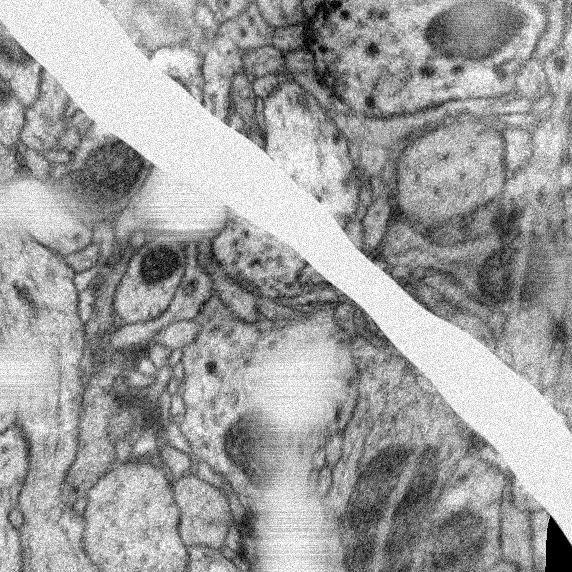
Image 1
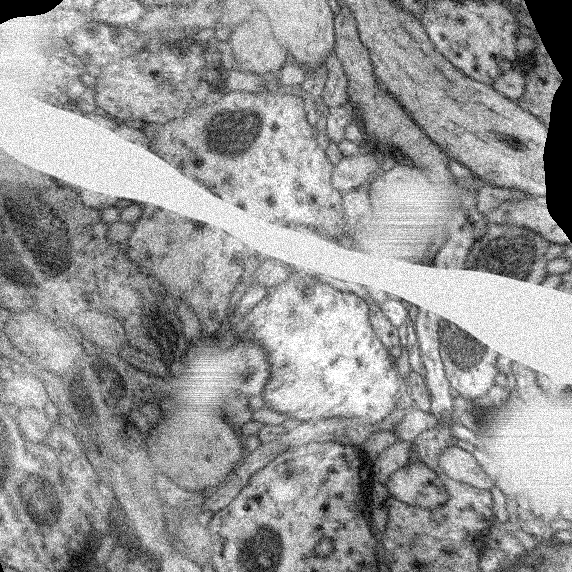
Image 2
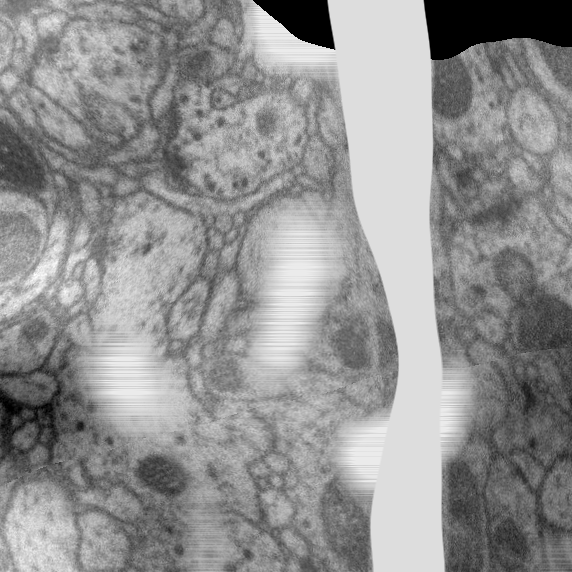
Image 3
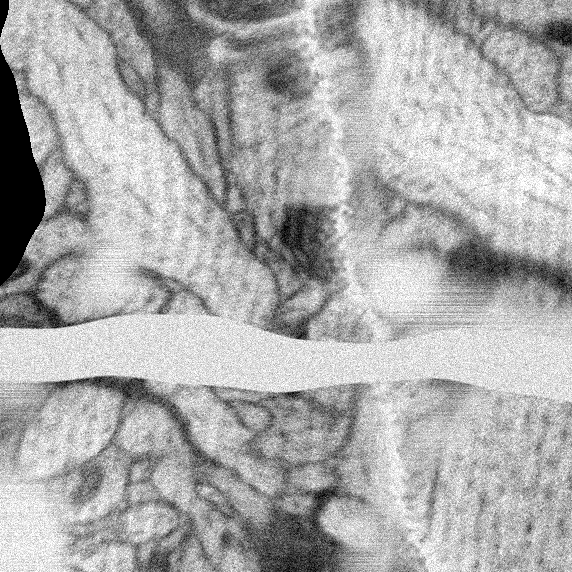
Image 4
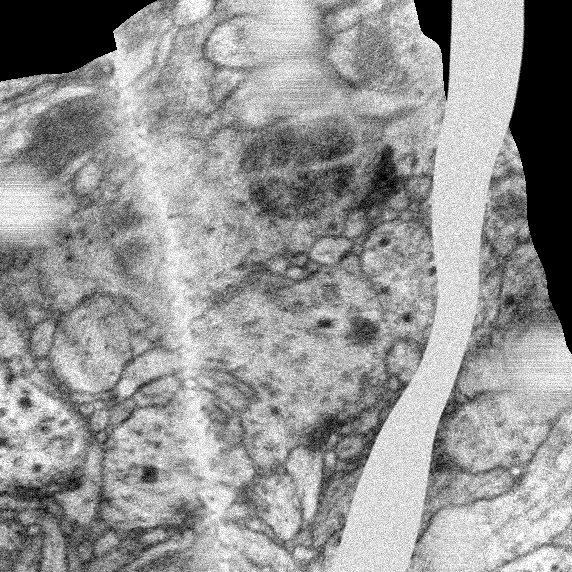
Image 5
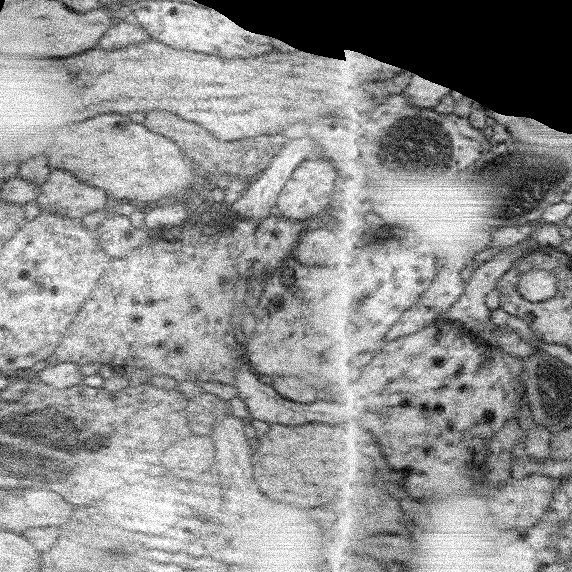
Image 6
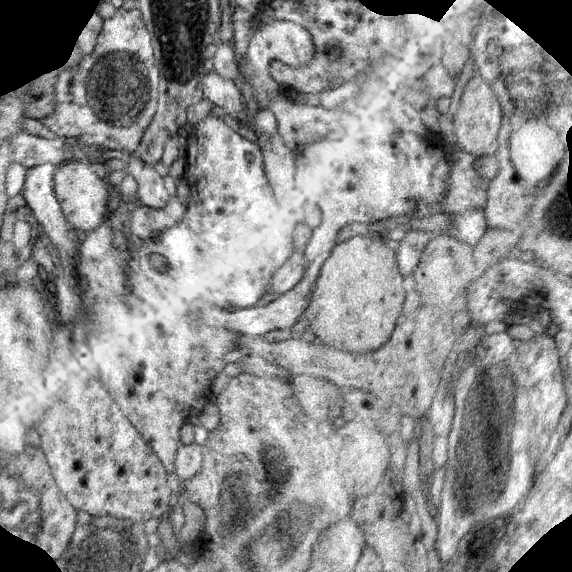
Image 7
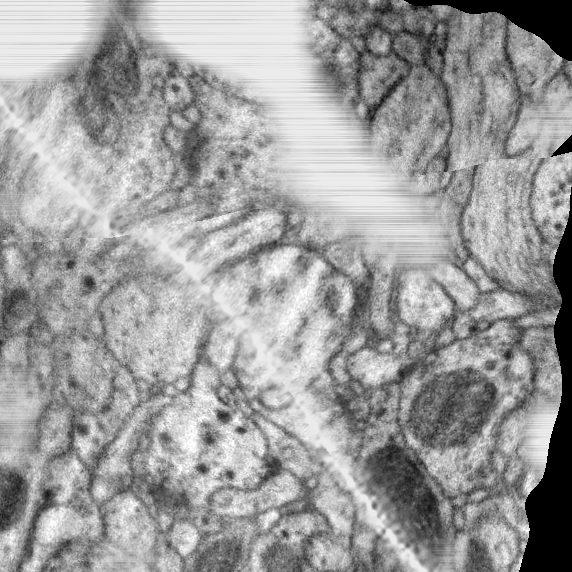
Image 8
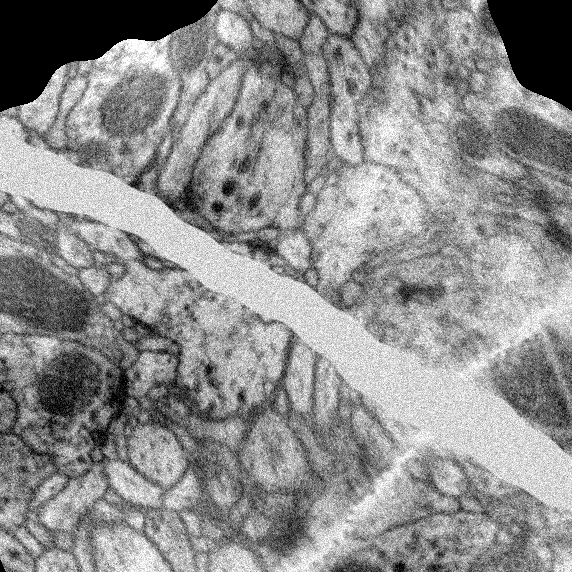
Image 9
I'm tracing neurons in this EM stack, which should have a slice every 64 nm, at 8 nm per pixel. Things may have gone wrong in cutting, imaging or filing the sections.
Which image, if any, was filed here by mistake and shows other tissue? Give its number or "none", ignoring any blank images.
4

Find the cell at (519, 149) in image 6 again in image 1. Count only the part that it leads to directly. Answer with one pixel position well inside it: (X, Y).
(167, 19)

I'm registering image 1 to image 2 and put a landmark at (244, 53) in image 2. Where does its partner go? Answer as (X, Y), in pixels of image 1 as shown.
(217, 515)

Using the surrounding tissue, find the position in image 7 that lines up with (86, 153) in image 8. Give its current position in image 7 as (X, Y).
(297, 445)

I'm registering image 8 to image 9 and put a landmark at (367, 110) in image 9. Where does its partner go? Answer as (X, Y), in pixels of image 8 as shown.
(92, 393)

